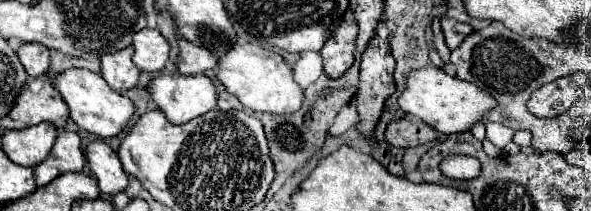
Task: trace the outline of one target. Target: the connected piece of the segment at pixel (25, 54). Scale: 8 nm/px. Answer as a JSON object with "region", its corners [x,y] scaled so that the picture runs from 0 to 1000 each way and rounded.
{"region":[[[37,209],[30,227],[30,275],[51,360],[71,360],[85,332],[85,237],[71,209]]]}

